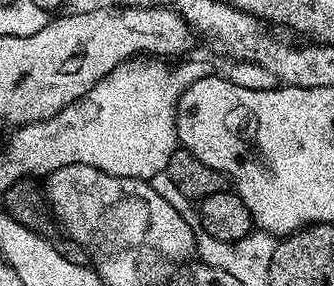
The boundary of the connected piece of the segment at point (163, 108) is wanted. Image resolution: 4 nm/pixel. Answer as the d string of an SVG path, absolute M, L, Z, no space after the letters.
M129 60L126 61L124 64L119 65L115 67L111 73L106 76L103 80L99 80L96 82L90 90L88 90L87 93L85 93L82 98L77 98L72 102L71 104L67 104L66 106L63 107L62 110L60 110L57 114L53 115L52 118L47 118L44 119L45 121L45 166L53 166L57 170L59 168L63 168L67 164L87 164L91 168L99 168L99 172L107 172L111 176L115 176L116 178L139 178L142 180L149 180L153 176L155 176L156 173L159 173L161 171L164 171L165 165L169 163L169 157L173 155L173 151L178 149L179 143L177 140L177 105L179 104L179 100L183 96L183 92L190 86L191 84L195 84L196 82L199 81L200 78L206 77L207 70L205 70L205 66L201 62L185 62L189 60L181 60L178 62L181 62L178 64L178 66L168 66L167 63L168 61L165 60Z

